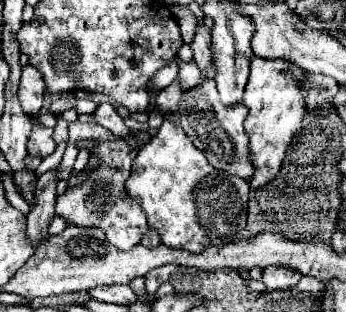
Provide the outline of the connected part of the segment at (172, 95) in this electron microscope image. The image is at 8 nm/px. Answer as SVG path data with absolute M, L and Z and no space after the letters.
M176 79L172 85L168 85L166 89L158 91L158 97L156 97L156 107L160 108L162 114L174 113L178 111L178 103L180 103L180 79Z

